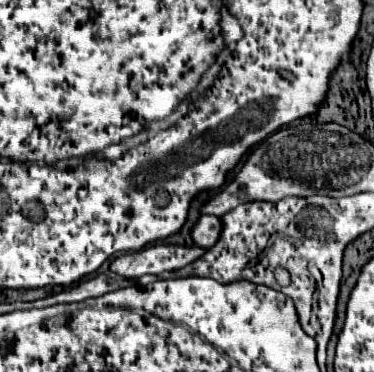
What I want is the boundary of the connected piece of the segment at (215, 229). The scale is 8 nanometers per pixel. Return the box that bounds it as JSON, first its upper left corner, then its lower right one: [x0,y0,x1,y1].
[191,216,221,248]

